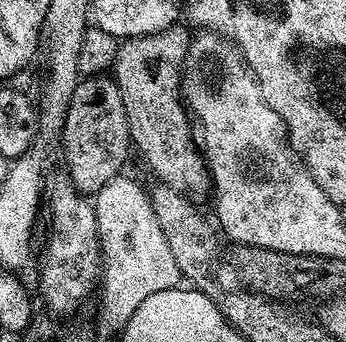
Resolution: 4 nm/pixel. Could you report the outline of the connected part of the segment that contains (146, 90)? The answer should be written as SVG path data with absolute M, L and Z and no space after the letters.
M174 24L169 29L157 34L139 35L137 38L126 38L117 47L117 54L111 65L111 77L117 83L119 96L123 96L123 108L127 112L129 125L129 140L139 153L145 157L145 162L158 174L160 181L166 186L186 188L190 186L195 193L201 194L210 189L211 179L205 165L205 159L198 143L189 135L191 118L183 105L181 91L181 71L183 69L183 46L187 34L180 30L180 25Z

